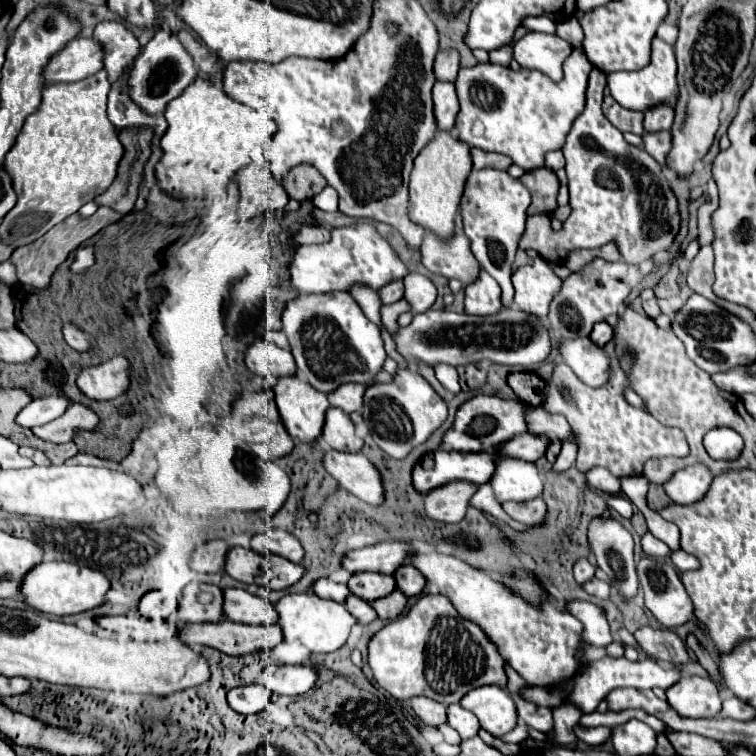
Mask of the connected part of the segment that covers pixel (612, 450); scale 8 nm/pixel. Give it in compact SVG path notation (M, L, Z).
M558 363L546 385L546 395L542 407L550 413L560 413L568 419L576 439L578 439L578 459L576 469L588 471L590 467L606 467L616 477L640 475L642 465L654 455L686 457L690 449L686 447L686 437L674 427L658 423L652 415L626 403L622 391L628 383L624 371L618 363L610 365L610 379L602 387L586 387L570 367Z

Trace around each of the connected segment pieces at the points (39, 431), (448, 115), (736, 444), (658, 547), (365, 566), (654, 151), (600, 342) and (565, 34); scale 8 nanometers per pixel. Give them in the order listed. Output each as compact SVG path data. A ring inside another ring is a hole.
M74 403L74 405L70 405L66 409L66 413L62 417L58 417L58 419L46 423L46 425L36 427L34 435L44 439L44 441L52 441L52 443L68 443L72 439L72 435L74 435L74 415L76 413L90 415L92 411L88 407L84 407L84 405Z
M434 83L432 89L432 101L434 101L434 117L438 131L452 131L454 119L458 113L458 99L454 91L454 83Z
M712 429L703 439L703 445L712 459L734 459L742 451L742 437L732 429Z
M646 533L646 535L642 537L642 549L644 549L644 553L650 555L650 557L666 557L666 555L670 555L668 545L662 543L660 539L656 539L652 533Z
M376 543L364 549L348 551L342 557L342 567L352 575L362 571L392 575L404 563L404 559L408 559L408 555L410 547L404 543Z
M654 131L654 133L644 133L642 135L644 139L644 149L660 163L660 165L666 165L666 153L670 151L670 143L672 143L672 137L670 137L670 131Z
M596 323L594 329L592 329L592 333L590 333L590 339L598 347L604 347L612 339L612 335L614 335L614 331L612 331L612 327L608 323Z
M570 17L566 19L564 23L558 23L558 31L556 31L558 37L566 39L572 47L582 47L582 27L580 27L580 21L576 17Z

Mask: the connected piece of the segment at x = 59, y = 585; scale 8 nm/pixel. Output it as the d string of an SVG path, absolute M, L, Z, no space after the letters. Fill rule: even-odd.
M42 561L26 575L22 583L22 593L30 607L58 617L100 607L106 601L108 591L110 591L110 579L102 575L102 571L92 567L80 567L70 561L56 561L56 563Z

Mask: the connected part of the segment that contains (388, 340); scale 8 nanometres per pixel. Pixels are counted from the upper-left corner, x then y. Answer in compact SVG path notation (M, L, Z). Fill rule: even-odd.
M384 327L381 330L381 336L384 341L385 350L388 357L394 359L399 364L406 363L405 359L396 351L395 343L389 332Z

